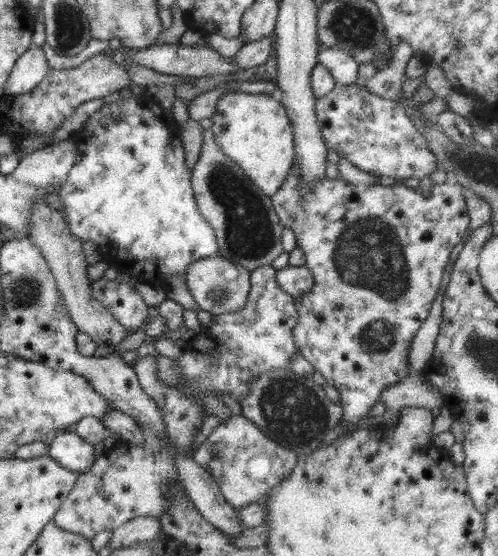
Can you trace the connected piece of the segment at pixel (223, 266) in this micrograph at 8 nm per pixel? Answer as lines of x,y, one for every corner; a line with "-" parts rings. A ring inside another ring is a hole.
219,254
206,259
195,260
195,262
188,264
184,281
199,310
205,310
212,315
224,314
230,318
232,313
243,308
250,293
250,272
243,266
236,265
-
215,291
222,294
220,300
214,300
210,297
210,294

